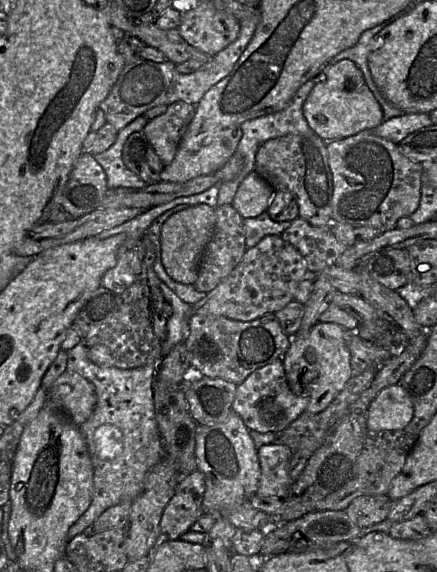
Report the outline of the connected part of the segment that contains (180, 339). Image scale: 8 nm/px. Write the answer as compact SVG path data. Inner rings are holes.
M164 282L160 288L167 302L173 307L173 315L169 317L167 325L167 336L162 341L162 355L167 355L171 349L184 343L190 334L189 320L192 316L192 305L184 302Z

